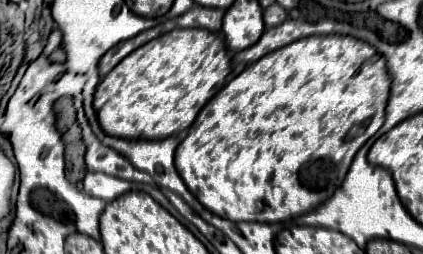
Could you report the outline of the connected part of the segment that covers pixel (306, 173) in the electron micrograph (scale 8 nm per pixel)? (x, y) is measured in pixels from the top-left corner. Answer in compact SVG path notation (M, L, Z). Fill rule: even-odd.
M322 35L322 37L304 37L300 41L294 41L282 49L276 49L256 63L248 65L238 77L234 77L222 91L218 91L198 113L196 121L192 123L186 139L178 145L174 165L184 179L186 187L192 195L212 213L232 219L232 221L260 221L260 223L280 223L286 219L294 219L298 215L304 215L312 209L316 209L324 199L330 199L336 187L344 181L354 155L358 149L372 137L376 131L384 125L386 117L386 103L388 103L388 91L390 91L390 75L386 71L386 59L366 41L360 41L356 37L346 35Z

